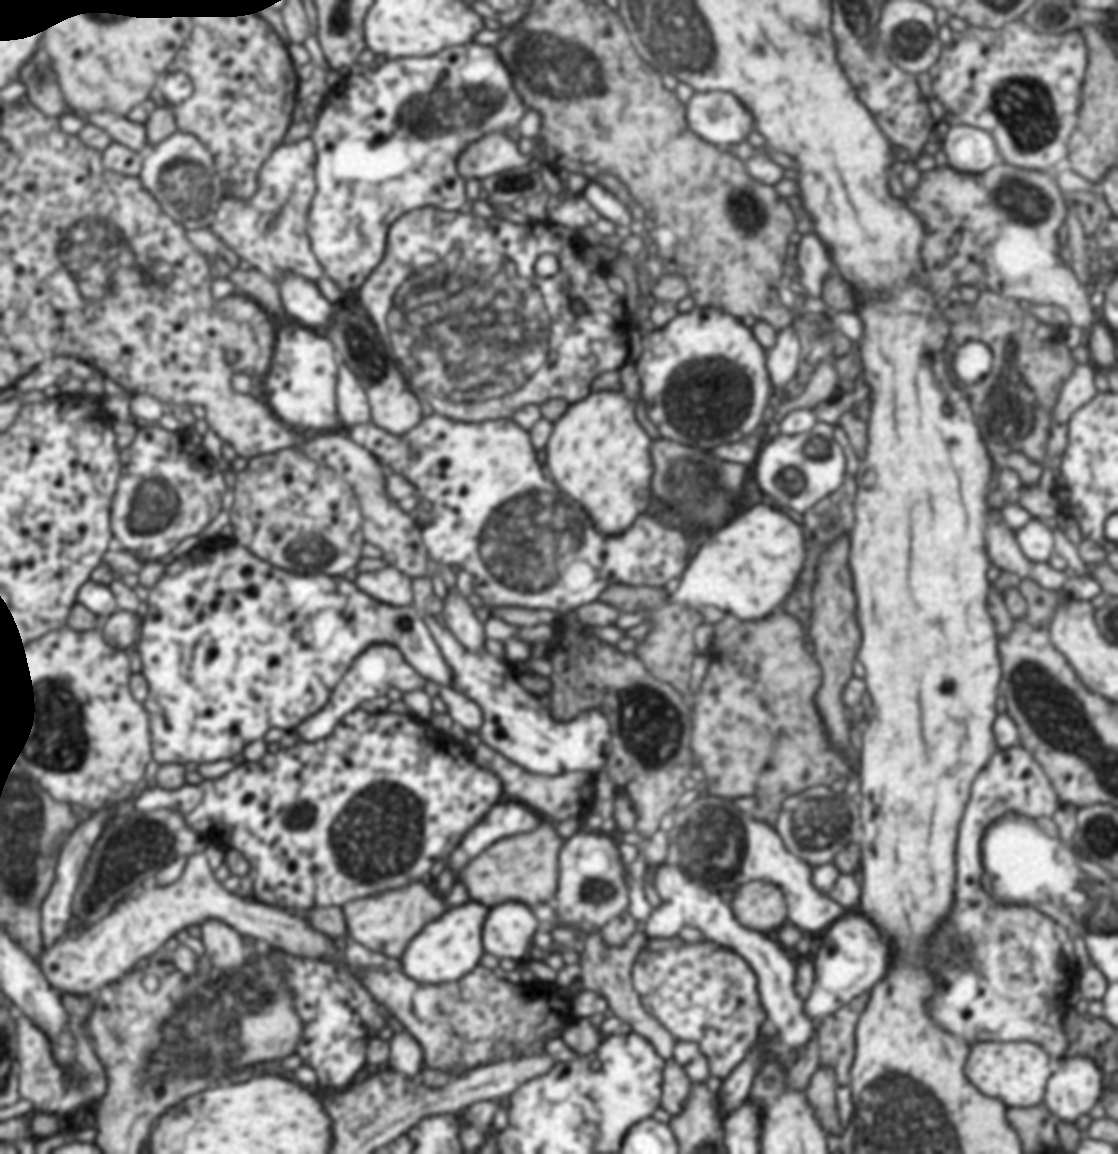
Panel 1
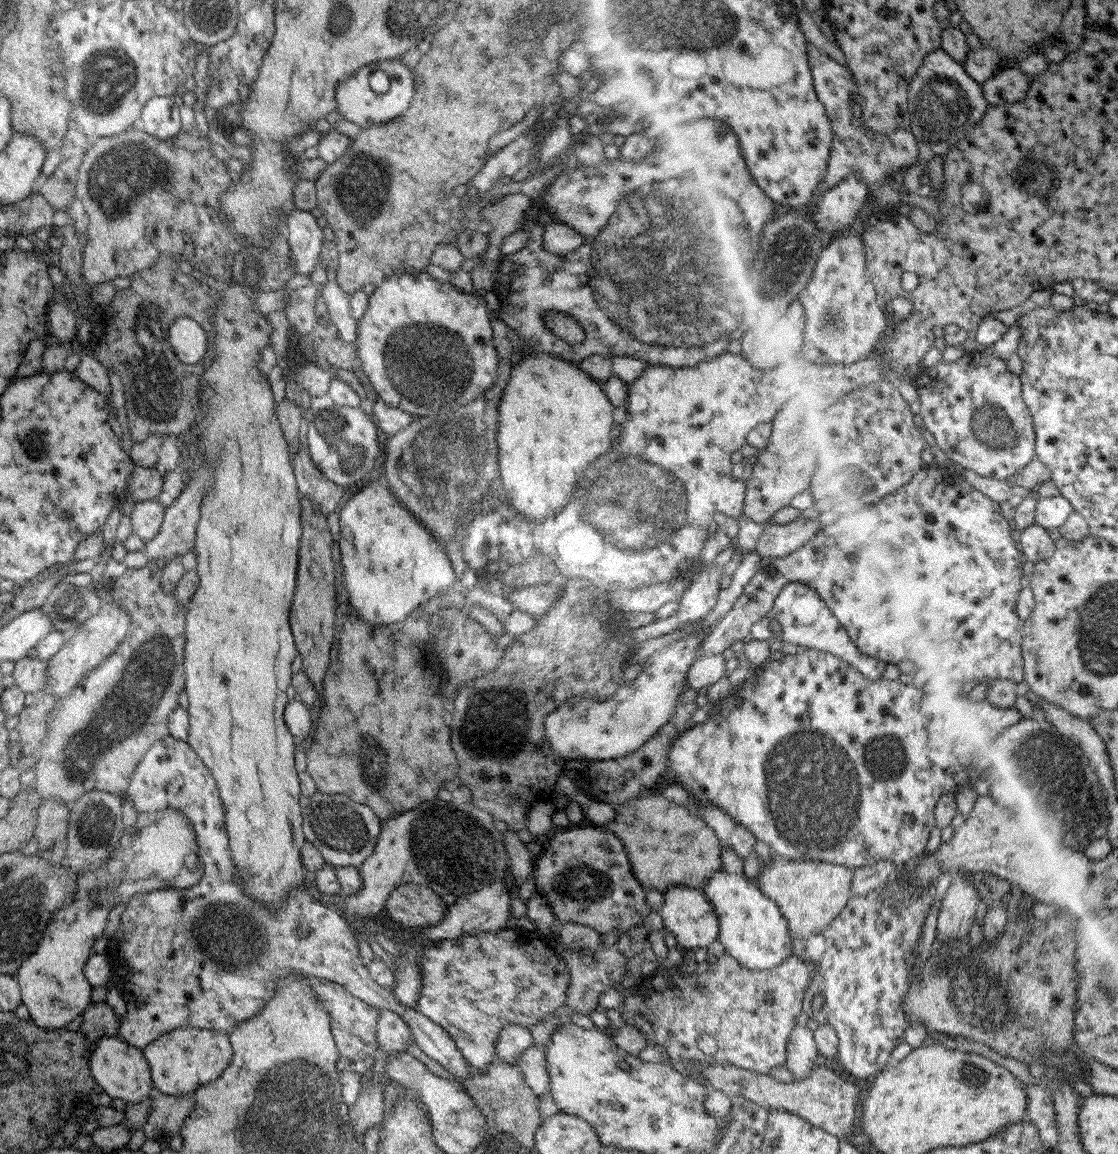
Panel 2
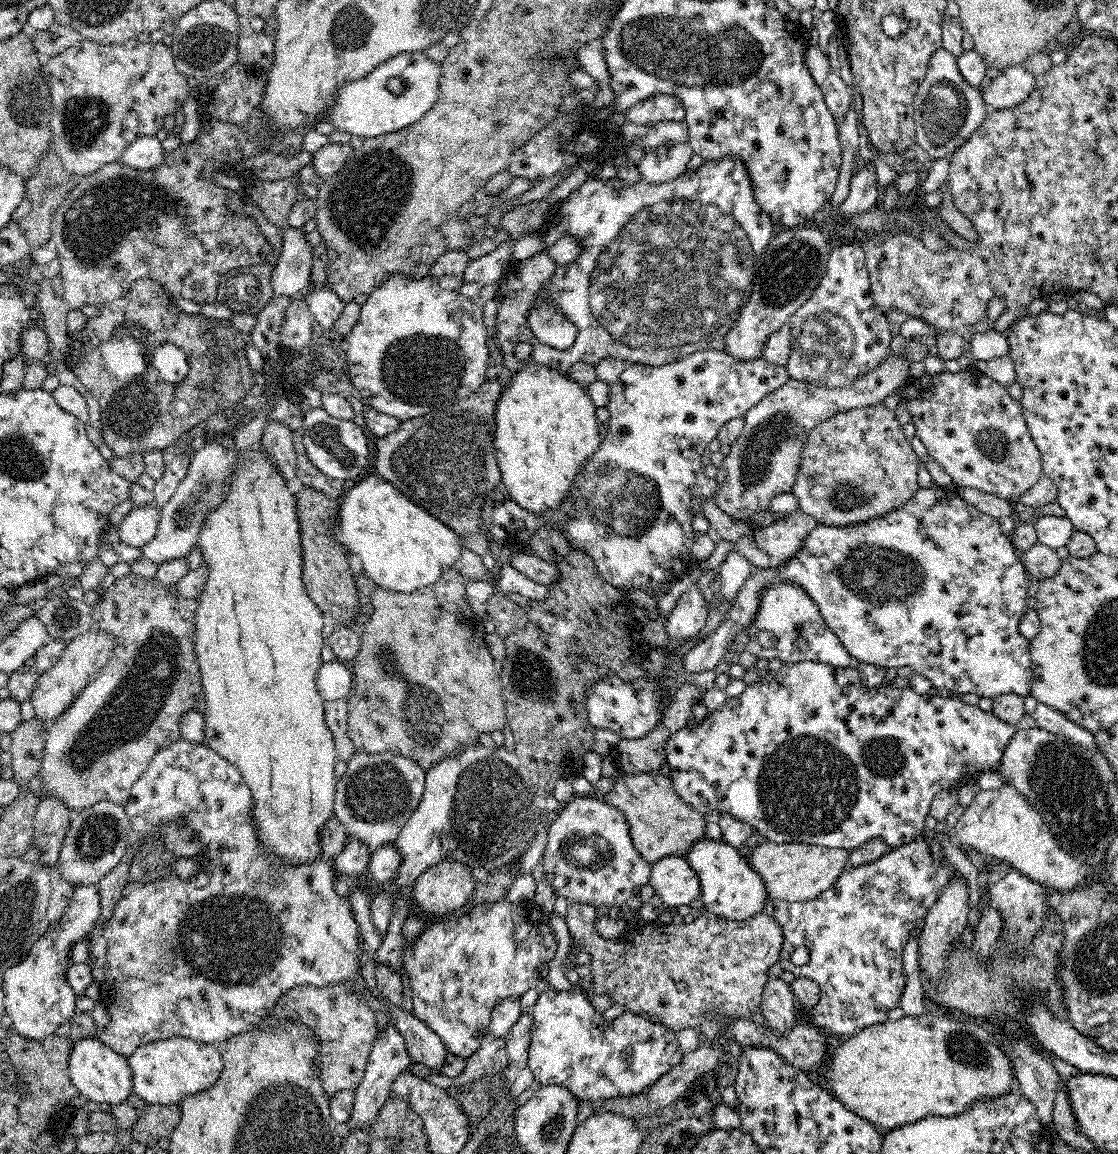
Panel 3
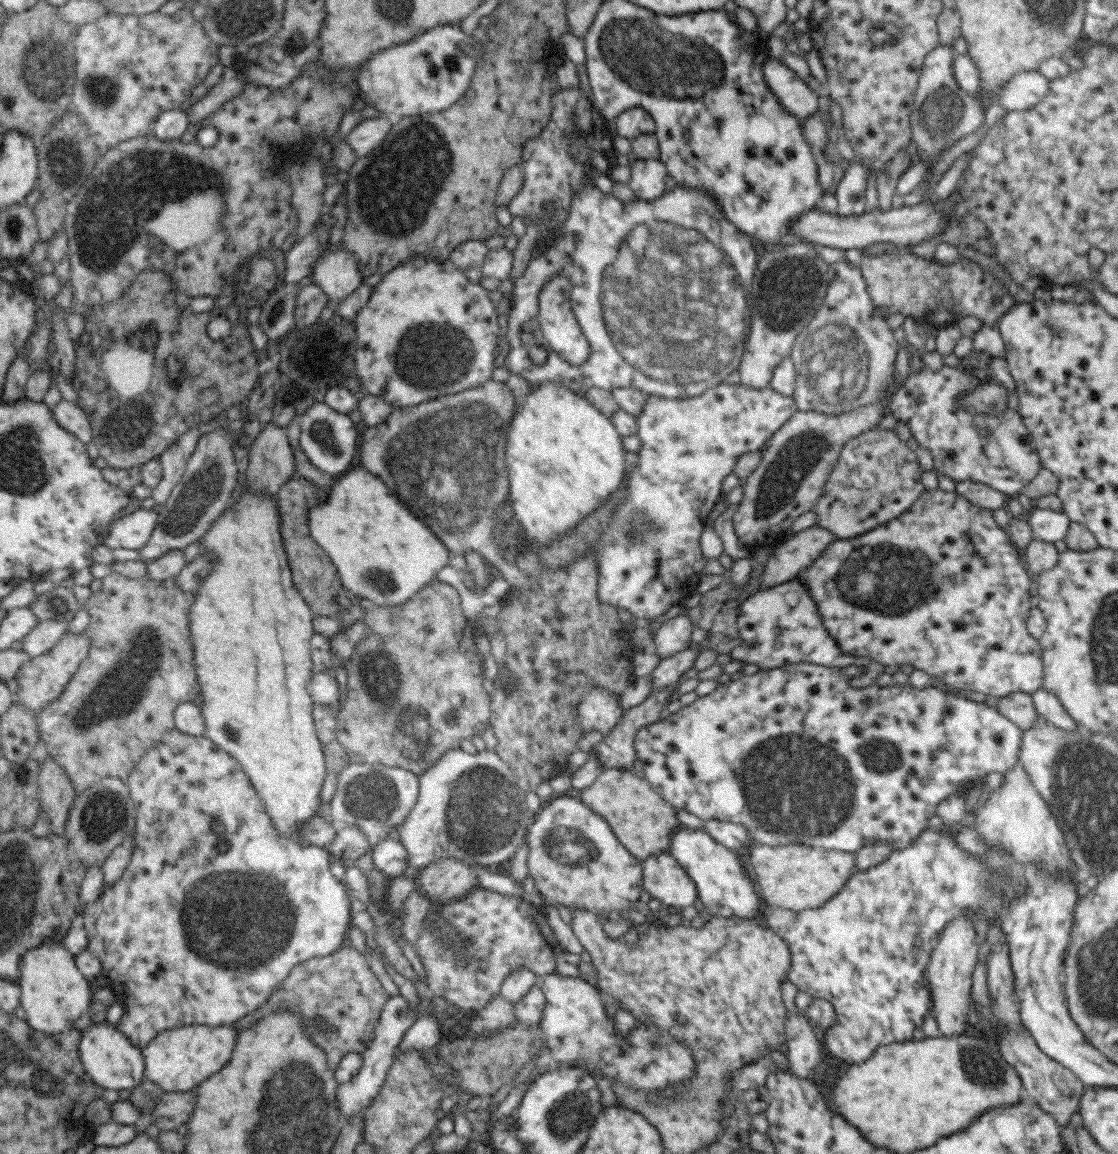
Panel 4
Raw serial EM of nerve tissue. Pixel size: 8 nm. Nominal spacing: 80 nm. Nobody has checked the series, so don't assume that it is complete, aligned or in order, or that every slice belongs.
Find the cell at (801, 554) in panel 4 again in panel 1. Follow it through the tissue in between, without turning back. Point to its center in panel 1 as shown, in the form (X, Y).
(389, 586)

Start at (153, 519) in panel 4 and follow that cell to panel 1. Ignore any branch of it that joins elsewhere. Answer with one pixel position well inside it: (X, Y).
(1034, 540)

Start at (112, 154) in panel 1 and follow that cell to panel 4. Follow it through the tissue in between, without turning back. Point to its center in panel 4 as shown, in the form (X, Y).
(1024, 91)

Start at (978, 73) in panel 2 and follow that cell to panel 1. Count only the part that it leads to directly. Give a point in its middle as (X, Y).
(131, 135)

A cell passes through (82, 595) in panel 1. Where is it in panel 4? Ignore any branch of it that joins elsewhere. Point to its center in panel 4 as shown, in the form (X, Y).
(1050, 526)

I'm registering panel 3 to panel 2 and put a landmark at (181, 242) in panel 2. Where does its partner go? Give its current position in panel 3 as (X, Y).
(162, 270)

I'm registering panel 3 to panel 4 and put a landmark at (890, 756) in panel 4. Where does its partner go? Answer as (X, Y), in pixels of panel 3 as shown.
(891, 758)

